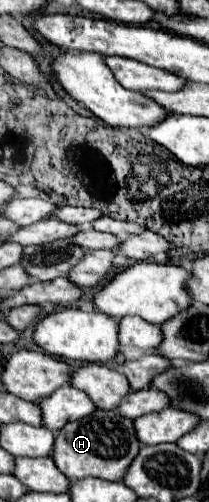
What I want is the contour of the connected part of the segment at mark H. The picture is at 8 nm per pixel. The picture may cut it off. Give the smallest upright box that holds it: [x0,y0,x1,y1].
[52,409,142,481]

